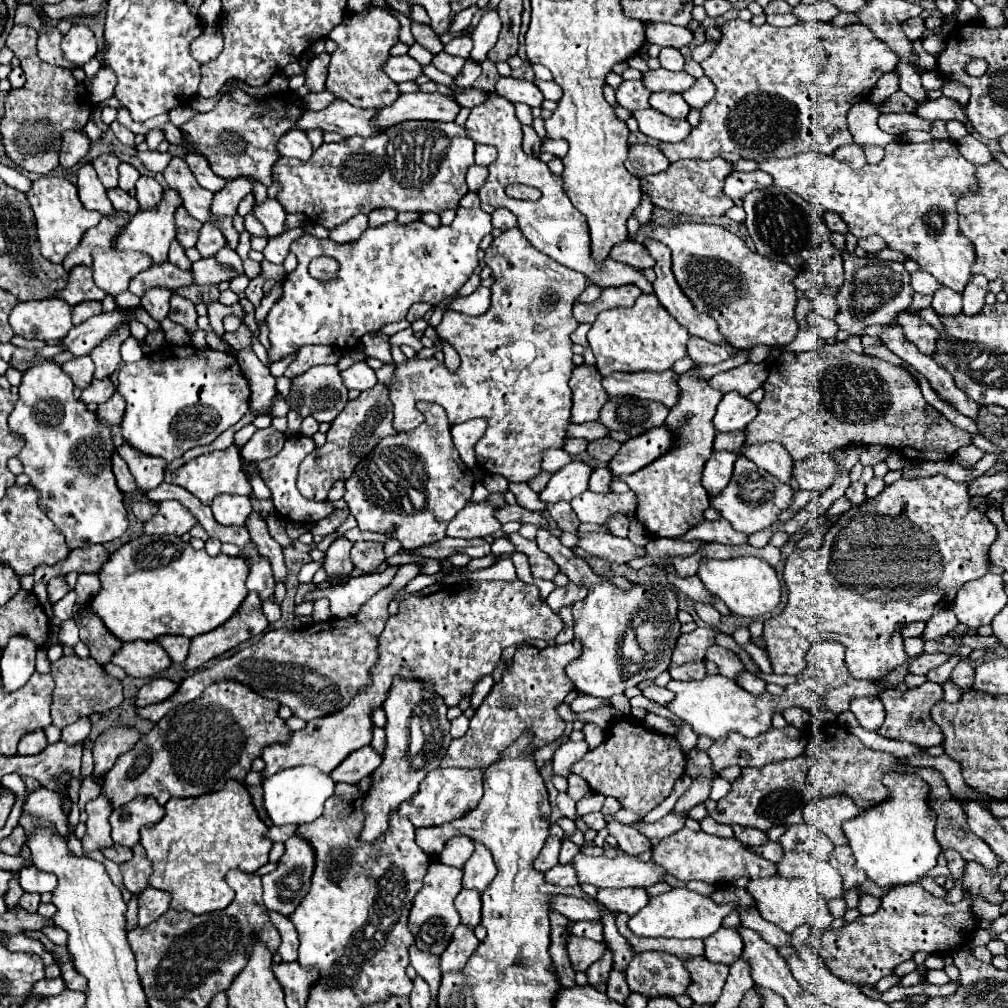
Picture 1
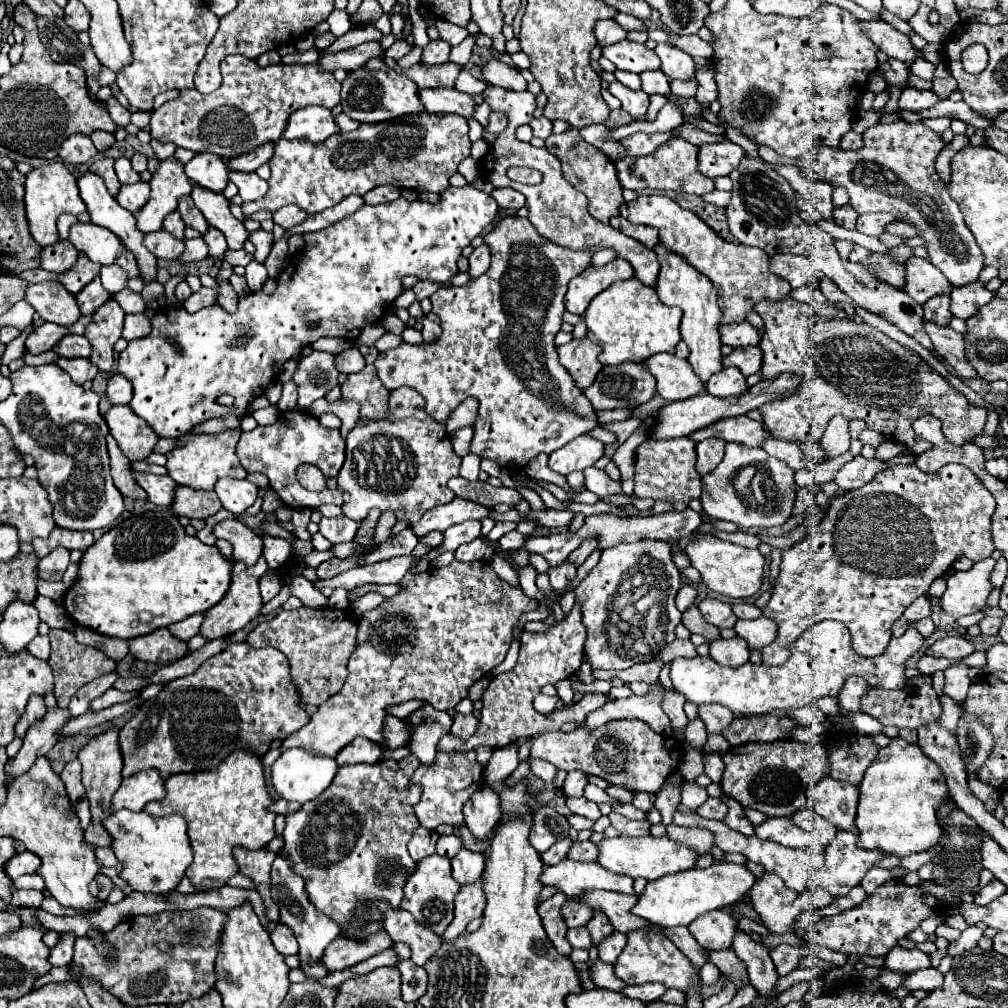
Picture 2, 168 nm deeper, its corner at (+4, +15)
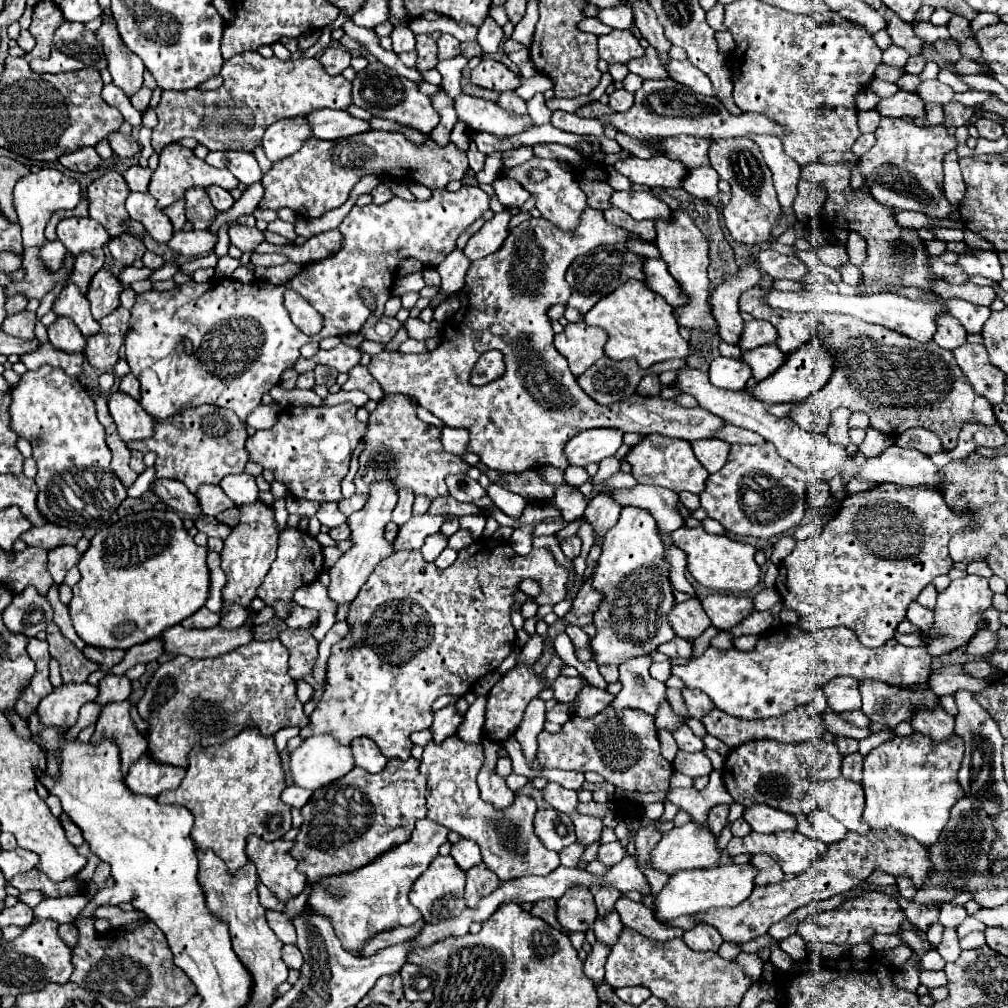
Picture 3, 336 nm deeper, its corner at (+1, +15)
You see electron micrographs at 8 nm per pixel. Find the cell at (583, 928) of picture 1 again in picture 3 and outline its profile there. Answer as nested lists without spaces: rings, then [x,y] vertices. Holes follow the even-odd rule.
[[[573,887],[565,897],[557,901],[557,921],[567,931],[587,931],[597,919],[593,895],[587,889]]]

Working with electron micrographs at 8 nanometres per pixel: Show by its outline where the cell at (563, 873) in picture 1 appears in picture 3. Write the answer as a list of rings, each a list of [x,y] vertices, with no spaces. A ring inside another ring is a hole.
[[[615,841],[615,843],[601,843],[599,845],[599,851],[597,851],[597,861],[601,861],[607,867],[613,867],[625,855],[627,855],[627,851],[625,851],[625,847],[619,841]]]

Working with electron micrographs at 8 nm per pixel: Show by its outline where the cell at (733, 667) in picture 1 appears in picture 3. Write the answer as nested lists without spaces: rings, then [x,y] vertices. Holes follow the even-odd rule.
[[[689,599],[685,603],[677,603],[669,613],[669,621],[677,633],[677,637],[695,639],[699,637],[709,625],[709,615],[701,609],[699,599]]]

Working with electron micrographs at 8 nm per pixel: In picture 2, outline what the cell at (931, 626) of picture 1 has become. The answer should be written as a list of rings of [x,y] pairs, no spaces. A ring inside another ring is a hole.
[[[820,621],[806,629],[790,645],[790,657],[782,665],[770,667],[762,663],[754,665],[748,661],[740,667],[728,667],[716,663],[712,657],[678,657],[670,665],[670,679],[674,689],[696,705],[720,703],[734,715],[764,715],[770,711],[788,711],[794,707],[812,705],[818,697],[824,695],[836,697],[842,683],[850,675],[864,677],[866,683],[876,689],[904,689],[908,685],[908,679],[904,675],[906,661],[922,647],[922,643],[924,637],[918,635],[914,625],[910,625],[910,629],[902,637],[890,639],[888,649],[882,655],[868,659],[852,649],[850,631],[846,625],[838,621]]]

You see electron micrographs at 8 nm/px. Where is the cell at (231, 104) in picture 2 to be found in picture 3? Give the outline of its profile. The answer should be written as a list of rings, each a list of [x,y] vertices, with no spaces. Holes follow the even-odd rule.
[[[245,51],[223,63],[223,85],[215,91],[163,91],[157,113],[157,127],[151,143],[155,153],[183,137],[197,139],[209,151],[253,151],[269,125],[281,119],[307,115],[313,109],[345,109],[351,105],[351,81],[343,75],[329,75],[317,57],[281,61],[277,57],[263,59],[255,51]]]

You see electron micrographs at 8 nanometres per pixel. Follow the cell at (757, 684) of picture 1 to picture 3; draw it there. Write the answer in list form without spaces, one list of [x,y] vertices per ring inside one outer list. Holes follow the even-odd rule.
[[[743,635],[743,637],[733,639],[735,649],[741,649],[741,651],[749,651],[749,649],[753,649],[755,643],[757,643],[757,635]]]

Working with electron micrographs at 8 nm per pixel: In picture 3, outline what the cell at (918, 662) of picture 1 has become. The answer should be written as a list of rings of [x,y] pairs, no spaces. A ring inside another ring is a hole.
[[[977,631],[977,637],[973,637],[973,641],[969,641],[969,645],[965,647],[969,655],[973,657],[983,657],[987,653],[991,653],[995,649],[997,643],[997,635],[991,631]]]

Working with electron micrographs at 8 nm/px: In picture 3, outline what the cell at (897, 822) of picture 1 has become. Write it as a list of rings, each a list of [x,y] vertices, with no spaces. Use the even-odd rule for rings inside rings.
[[[917,731],[909,737],[893,737],[881,743],[863,761],[861,785],[865,789],[865,811],[861,821],[871,829],[895,827],[925,847],[933,845],[949,821],[949,809],[963,797],[957,781],[961,757],[963,741],[955,735],[935,747],[929,737]]]

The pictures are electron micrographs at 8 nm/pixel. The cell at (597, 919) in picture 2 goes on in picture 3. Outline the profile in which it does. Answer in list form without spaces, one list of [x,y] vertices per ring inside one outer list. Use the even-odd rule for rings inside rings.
[[[599,887],[599,889],[591,889],[593,897],[595,897],[595,905],[597,905],[597,915],[605,917],[609,911],[613,911],[615,901],[621,897],[621,893],[617,889],[609,889],[609,887]]]

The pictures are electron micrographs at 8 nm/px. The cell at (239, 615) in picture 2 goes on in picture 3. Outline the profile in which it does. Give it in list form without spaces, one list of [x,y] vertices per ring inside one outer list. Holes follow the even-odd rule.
[[[257,501],[255,505],[241,507],[241,521],[225,539],[225,547],[221,551],[221,569],[225,571],[225,577],[227,577],[227,585],[223,587],[221,617],[225,617],[233,605],[241,605],[249,609],[251,601],[257,597],[257,589],[263,577],[267,575],[271,563],[275,561],[277,537],[279,537],[277,523],[275,523],[273,511],[267,505]]]

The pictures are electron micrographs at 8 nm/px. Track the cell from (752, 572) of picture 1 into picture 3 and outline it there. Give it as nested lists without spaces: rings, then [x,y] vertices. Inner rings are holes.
[[[681,527],[673,533],[669,533],[671,541],[687,553],[687,569],[699,581],[701,585],[717,591],[731,591],[731,593],[743,593],[753,589],[759,583],[761,569],[755,563],[755,547],[749,543],[733,541],[725,535],[711,535],[703,527],[687,529]]]

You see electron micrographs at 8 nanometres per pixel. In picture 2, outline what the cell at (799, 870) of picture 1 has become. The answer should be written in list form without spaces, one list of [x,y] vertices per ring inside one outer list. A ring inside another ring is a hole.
[[[766,817],[766,821],[756,827],[756,837],[764,841],[788,845],[788,847],[804,847],[810,851],[822,851],[818,841],[810,837],[810,833],[792,825],[790,817],[788,819],[786,817]]]

